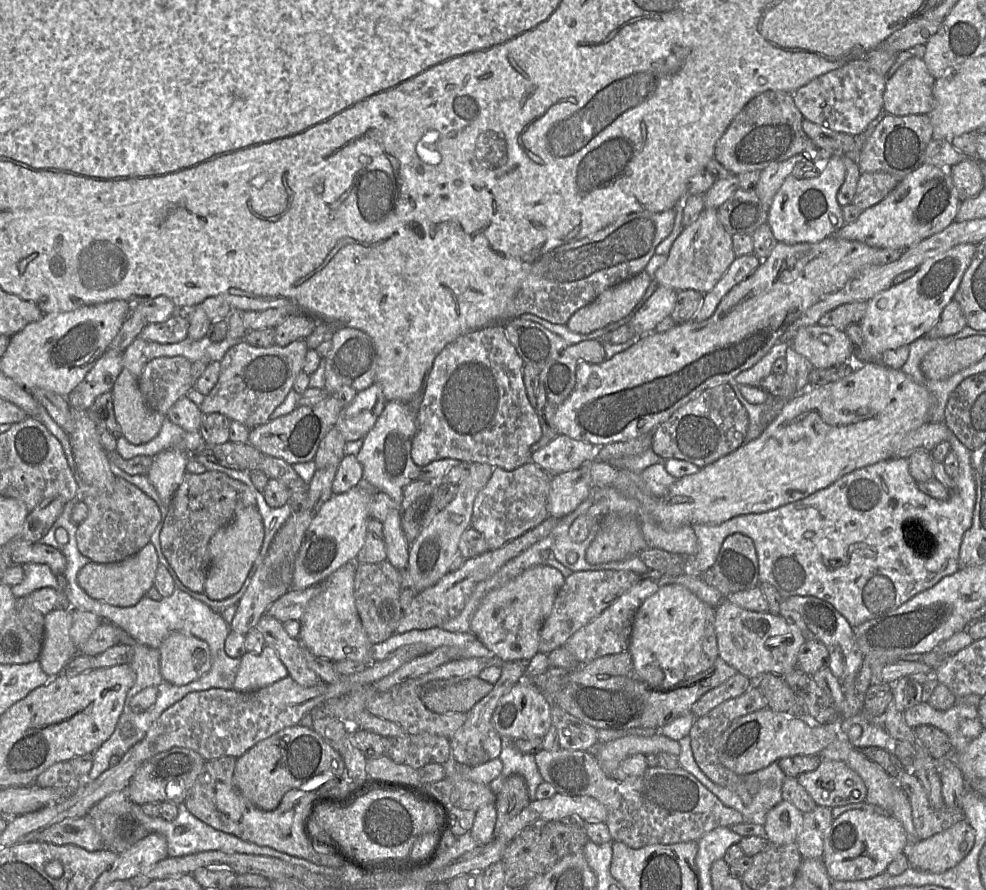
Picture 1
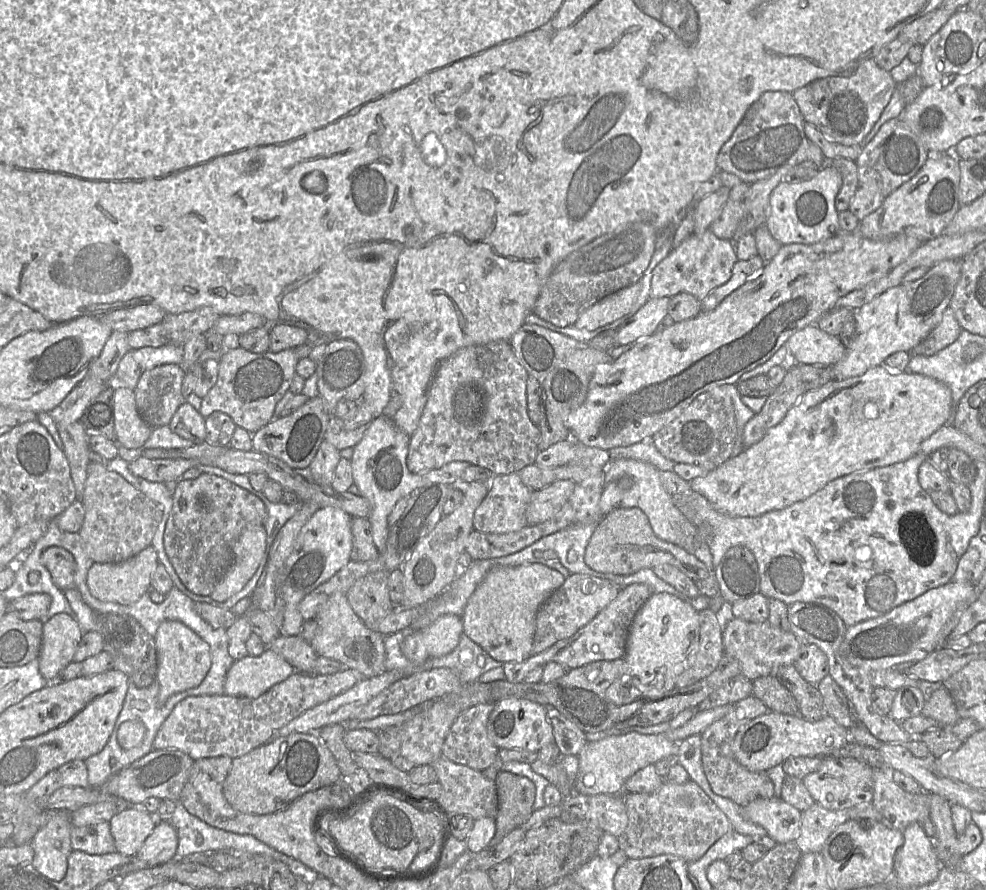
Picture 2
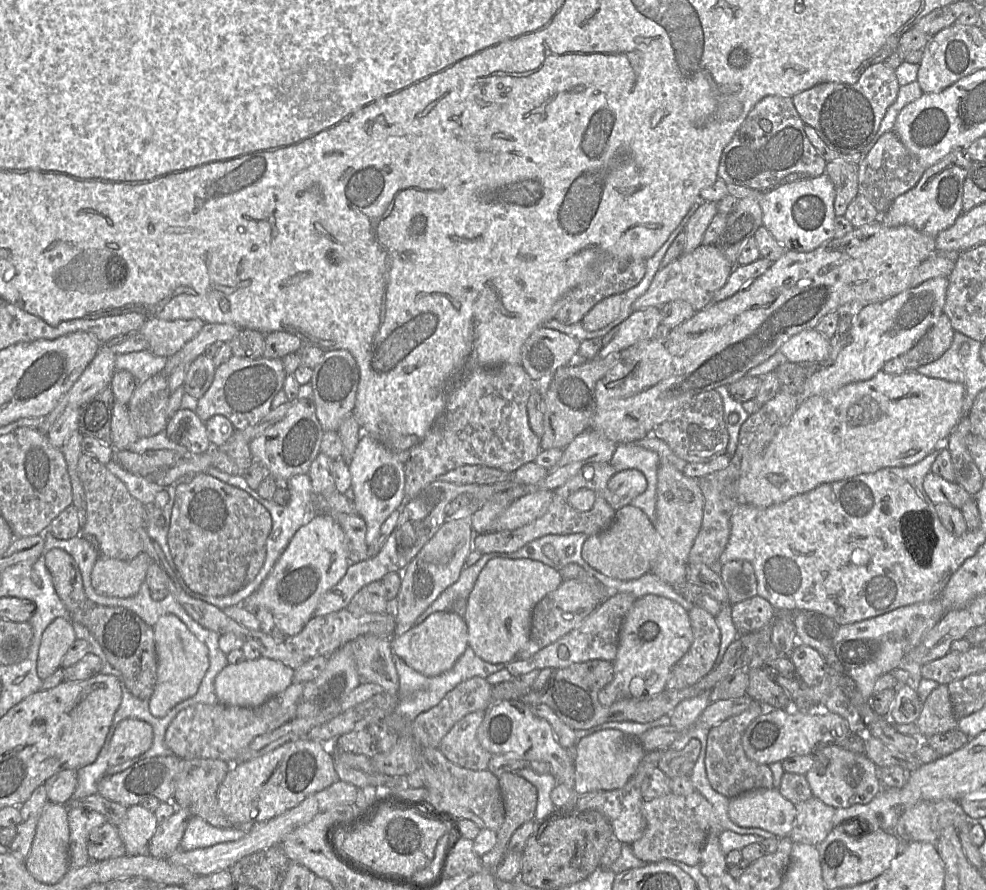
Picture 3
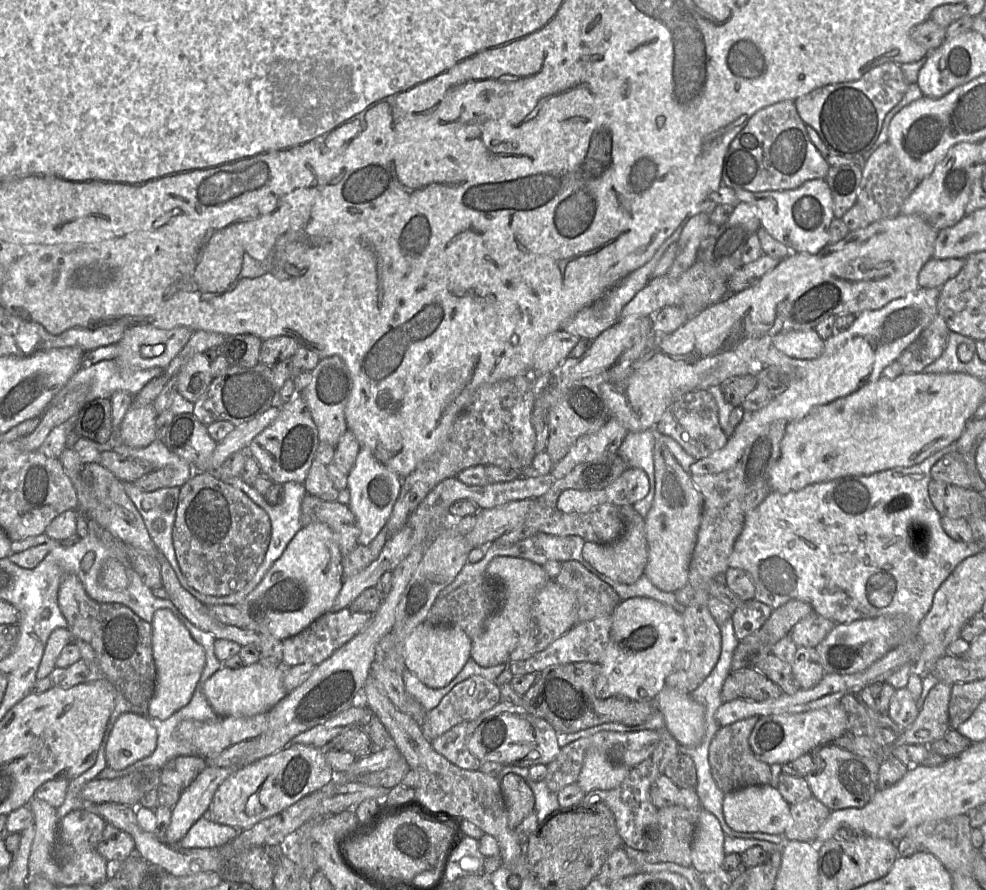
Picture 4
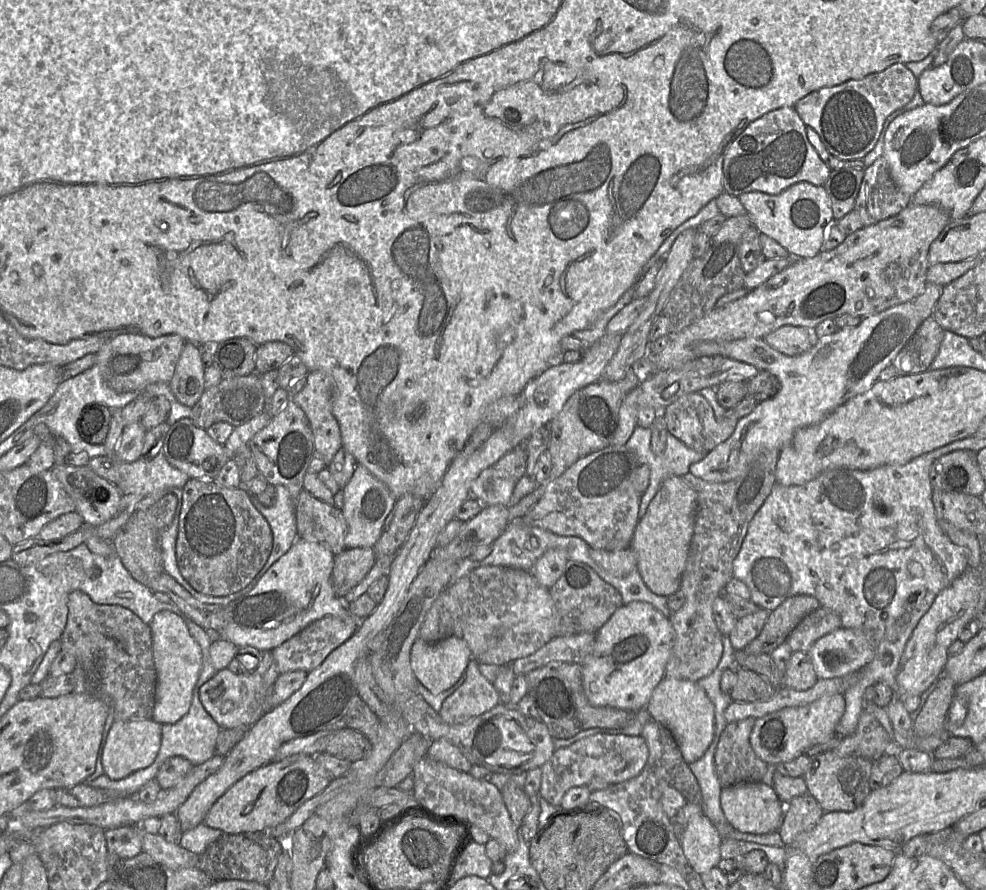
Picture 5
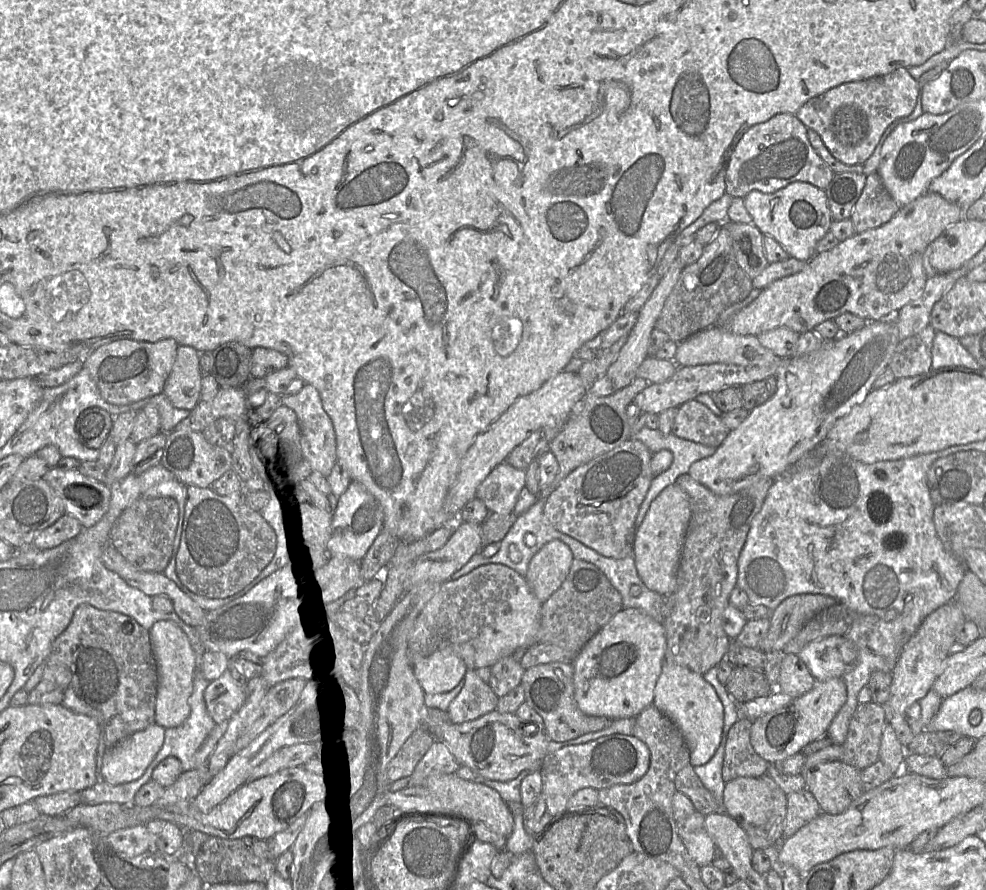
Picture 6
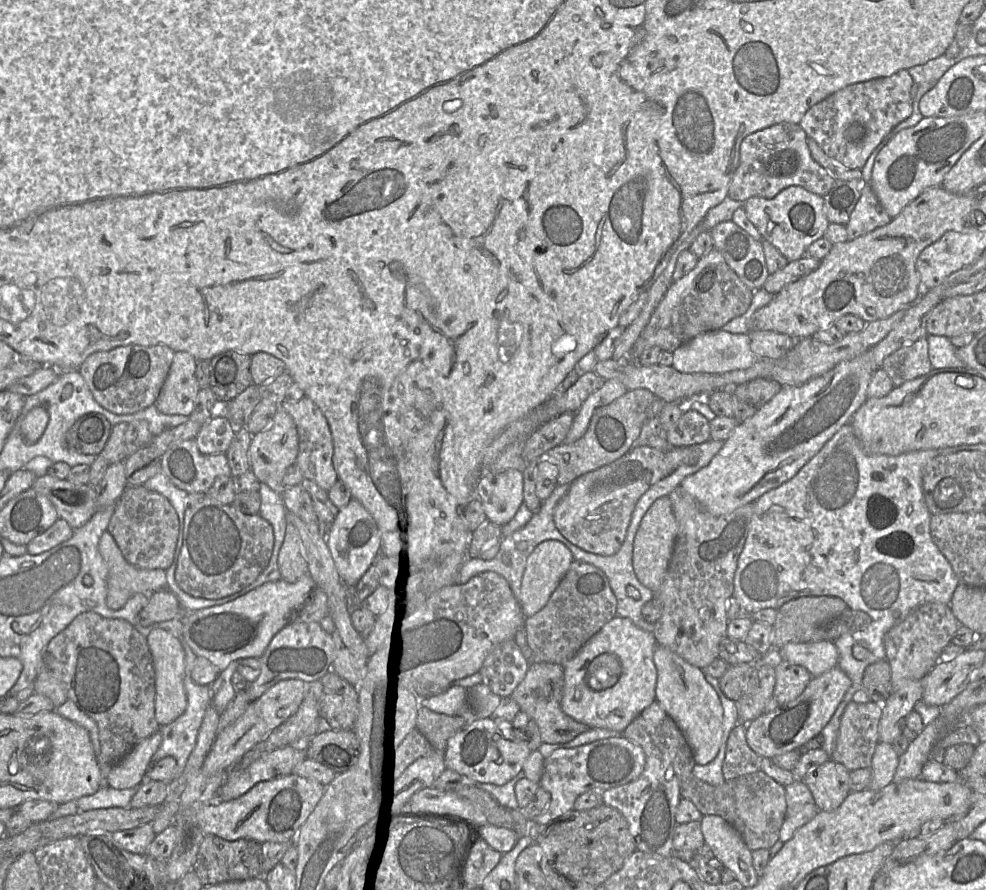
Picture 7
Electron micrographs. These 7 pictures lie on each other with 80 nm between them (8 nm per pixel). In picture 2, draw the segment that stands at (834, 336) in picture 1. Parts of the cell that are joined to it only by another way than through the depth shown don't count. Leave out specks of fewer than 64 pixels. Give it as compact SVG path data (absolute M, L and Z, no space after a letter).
M815 324L796 331L787 340L786 346L790 351L790 360L814 366L832 366L846 351L838 336L824 332Z

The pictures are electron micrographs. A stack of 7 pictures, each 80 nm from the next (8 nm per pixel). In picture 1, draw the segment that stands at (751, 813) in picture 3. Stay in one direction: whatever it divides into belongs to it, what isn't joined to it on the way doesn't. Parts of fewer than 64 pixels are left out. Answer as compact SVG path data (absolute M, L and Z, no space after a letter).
M782 800L766 815L765 831L771 845L795 843L800 833L803 813L793 804Z

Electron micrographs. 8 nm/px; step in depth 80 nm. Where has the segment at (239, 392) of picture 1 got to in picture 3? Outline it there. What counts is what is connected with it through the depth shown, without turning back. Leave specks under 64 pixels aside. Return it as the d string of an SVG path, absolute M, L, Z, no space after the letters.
M233 355L216 368L214 380L198 400L195 412L204 423L215 415L222 415L236 430L243 430L258 423L271 411L272 402L276 394L283 389L286 377L282 359L269 359L263 356L250 359Z

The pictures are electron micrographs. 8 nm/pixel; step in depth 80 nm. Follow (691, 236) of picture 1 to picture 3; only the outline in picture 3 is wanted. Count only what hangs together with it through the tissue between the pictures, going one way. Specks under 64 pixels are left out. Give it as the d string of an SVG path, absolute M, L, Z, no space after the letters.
M701 244L692 252L682 253L677 259L661 267L647 291L633 302L632 309L637 311L650 306L660 307L670 301L682 300L696 311L702 310L713 302L715 292L725 285L733 268L714 244Z

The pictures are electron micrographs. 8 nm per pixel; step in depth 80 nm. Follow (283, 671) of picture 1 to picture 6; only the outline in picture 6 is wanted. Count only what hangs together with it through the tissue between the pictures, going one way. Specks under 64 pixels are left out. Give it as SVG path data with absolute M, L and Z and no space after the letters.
M227 668L217 679L210 681L204 691L204 701L209 715L219 724L244 704L246 686L232 678Z

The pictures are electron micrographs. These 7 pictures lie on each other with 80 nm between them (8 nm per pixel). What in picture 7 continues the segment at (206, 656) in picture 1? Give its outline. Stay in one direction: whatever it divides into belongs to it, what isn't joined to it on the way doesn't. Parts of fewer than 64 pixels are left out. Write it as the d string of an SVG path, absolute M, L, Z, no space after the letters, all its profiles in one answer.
M153 628L147 636L148 647L155 671L155 718L160 726L168 725L186 709L187 697L184 688L185 654L182 641L170 632Z

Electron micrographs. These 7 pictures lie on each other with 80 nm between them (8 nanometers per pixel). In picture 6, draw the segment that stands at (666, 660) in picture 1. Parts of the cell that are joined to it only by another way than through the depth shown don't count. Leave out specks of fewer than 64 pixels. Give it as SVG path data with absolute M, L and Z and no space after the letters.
M637 608L620 610L574 659L575 699L589 716L611 720L635 718L654 701L654 690L666 656L662 621Z

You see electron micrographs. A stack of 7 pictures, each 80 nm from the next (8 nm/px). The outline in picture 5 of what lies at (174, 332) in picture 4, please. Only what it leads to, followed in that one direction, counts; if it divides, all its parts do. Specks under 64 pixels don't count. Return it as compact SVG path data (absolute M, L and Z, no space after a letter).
M121 334L106 341L96 353L96 364L110 388L118 393L143 391L156 383L172 379L186 340L178 334L151 338L137 334Z

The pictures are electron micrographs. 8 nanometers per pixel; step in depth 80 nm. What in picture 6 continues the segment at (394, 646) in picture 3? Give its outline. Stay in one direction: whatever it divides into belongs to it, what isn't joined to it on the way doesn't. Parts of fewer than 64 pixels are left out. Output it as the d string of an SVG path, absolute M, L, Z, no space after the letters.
M451 649L436 651L430 656L415 662L413 668L417 668L417 670L419 670L419 674L415 674L415 676L419 680L423 679L423 681L425 681L422 685L426 690L432 691L432 694L440 694L451 691L460 683L461 680L464 679L467 671L465 662Z

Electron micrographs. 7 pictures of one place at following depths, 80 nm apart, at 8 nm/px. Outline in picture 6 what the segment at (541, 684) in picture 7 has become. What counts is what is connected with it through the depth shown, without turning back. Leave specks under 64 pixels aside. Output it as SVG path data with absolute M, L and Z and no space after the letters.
M548 663L525 670L521 685L528 703L542 718L550 741L565 742L590 732L600 731L613 721L606 717L583 713L575 699L574 667L572 663Z

